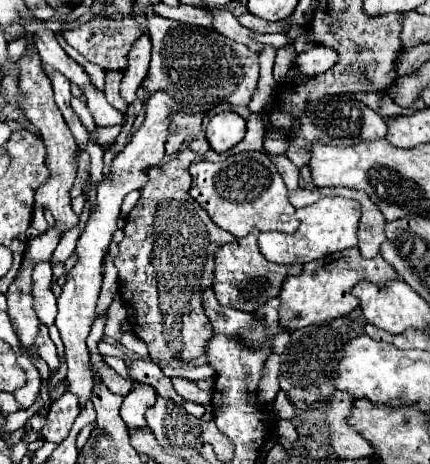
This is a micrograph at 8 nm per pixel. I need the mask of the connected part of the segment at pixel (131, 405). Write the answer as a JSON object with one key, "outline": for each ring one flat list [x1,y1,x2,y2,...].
{"outline":[[134,385,134,389,124,397,120,407,122,421,128,429,144,429,146,427,146,409,154,405,156,391,150,385]]}

